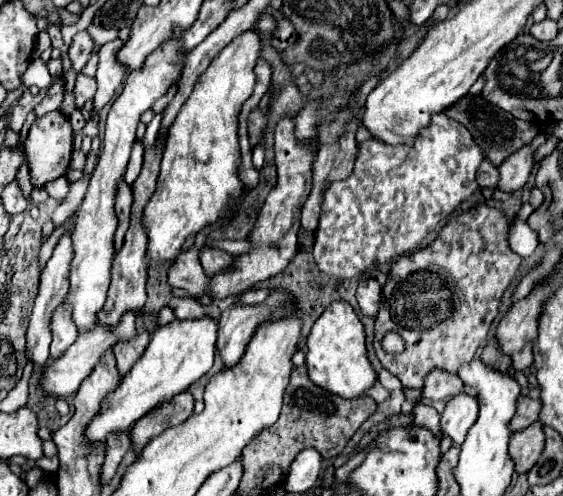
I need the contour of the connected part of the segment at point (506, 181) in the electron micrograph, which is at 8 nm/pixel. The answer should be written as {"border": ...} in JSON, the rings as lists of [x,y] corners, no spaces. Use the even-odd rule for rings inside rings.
{"border":[[[540,132],[532,140],[532,144],[522,146],[512,156],[508,156],[508,160],[504,160],[504,164],[498,166],[498,170],[500,170],[500,184],[498,184],[498,188],[500,190],[514,192],[514,190],[520,190],[528,182],[530,172],[534,168],[534,152],[544,142],[546,142],[546,136]]]}

